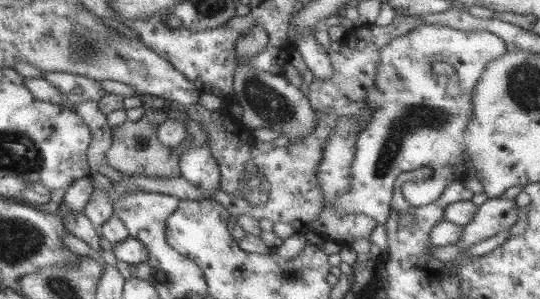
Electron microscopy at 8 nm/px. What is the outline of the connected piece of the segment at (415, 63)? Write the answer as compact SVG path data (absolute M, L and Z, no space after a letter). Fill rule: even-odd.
M423 22L417 28L409 30L405 36L389 40L389 44L381 49L381 64L377 66L375 84L365 96L371 120L357 139L355 160L351 165L350 188L337 198L334 210L339 215L365 214L379 225L385 225L391 213L394 184L402 172L423 166L437 171L449 166L453 167L453 174L458 174L459 178L467 176L470 163L464 132L473 118L473 91L485 65L505 54L507 43L489 31L462 31L439 23ZM433 61L450 64L455 69L454 78L436 75L431 68Z

